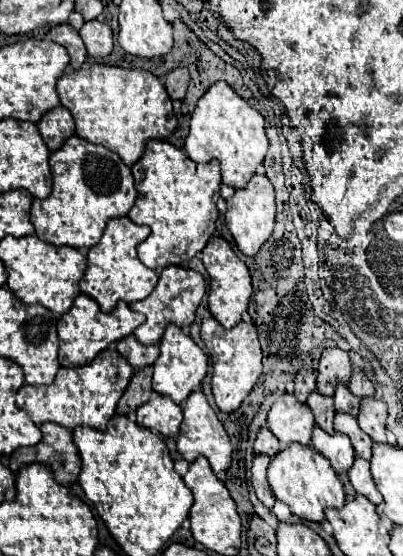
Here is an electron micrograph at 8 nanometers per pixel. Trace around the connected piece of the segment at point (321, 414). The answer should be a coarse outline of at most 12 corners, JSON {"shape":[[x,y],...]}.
{"shape":[[313,392],[307,406],[315,424],[333,434],[333,398]]}

